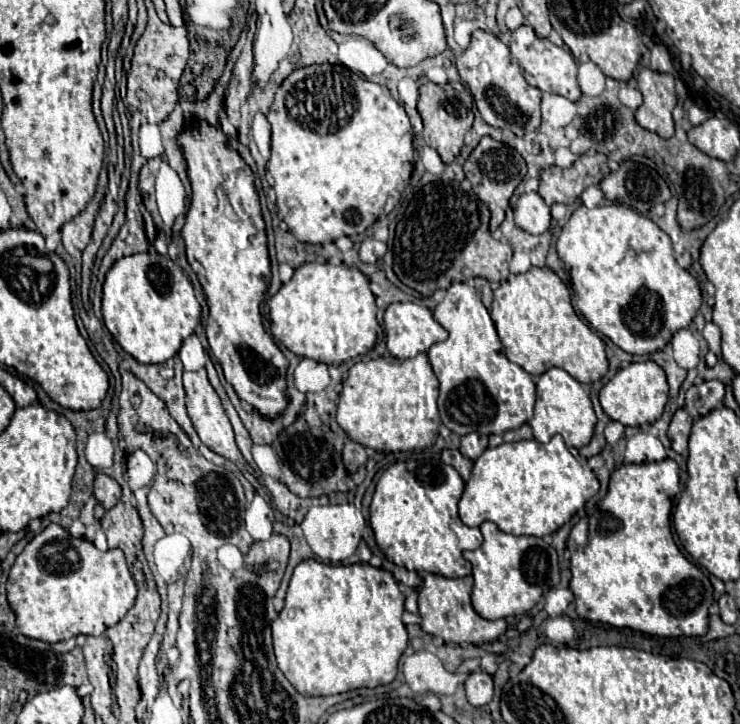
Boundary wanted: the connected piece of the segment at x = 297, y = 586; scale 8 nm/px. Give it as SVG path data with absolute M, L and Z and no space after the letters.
M305 559L301 561L293 575L291 575L291 581L289 581L289 587L287 587L287 595L285 595L285 607L283 611L279 613L279 617L273 621L273 649L275 657L277 657L277 663L279 663L279 669L283 671L283 675L289 679L289 683L301 693L301 695L337 695L337 693L347 693L347 691L353 691L353 689L359 689L359 687L379 687L379 685L389 685L393 679L395 679L395 673L397 673L397 663L399 663L399 657L403 655L405 647L407 647L407 631L405 631L405 625L401 621L401 615L403 615L403 595L399 591L399 585L393 577L393 573L385 571L385 569L379 569L379 567L371 567L369 563L353 563L353 565L325 565L325 563L319 563L315 559Z

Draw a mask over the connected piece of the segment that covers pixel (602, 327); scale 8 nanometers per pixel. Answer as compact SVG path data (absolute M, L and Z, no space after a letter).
M597 185L586 188L580 200L581 207L561 229L557 255L569 267L581 315L595 331L631 355L659 351L675 331L689 327L699 311L697 279L677 265L669 235L649 217L606 200Z

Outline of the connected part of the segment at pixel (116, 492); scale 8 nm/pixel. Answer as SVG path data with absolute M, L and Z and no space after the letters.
M97 475L95 477L95 499L105 507L111 509L117 505L117 501L121 499L121 487L115 479L111 479L109 475Z

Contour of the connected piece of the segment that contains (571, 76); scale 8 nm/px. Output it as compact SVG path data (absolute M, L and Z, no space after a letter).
M521 25L519 29L511 31L509 49L511 49L513 59L521 65L521 71L529 85L533 85L541 91L563 95L571 101L577 101L581 97L581 89L577 83L577 63L575 63L571 51L553 45L549 39L539 39L535 35L533 27L529 27L529 25Z

